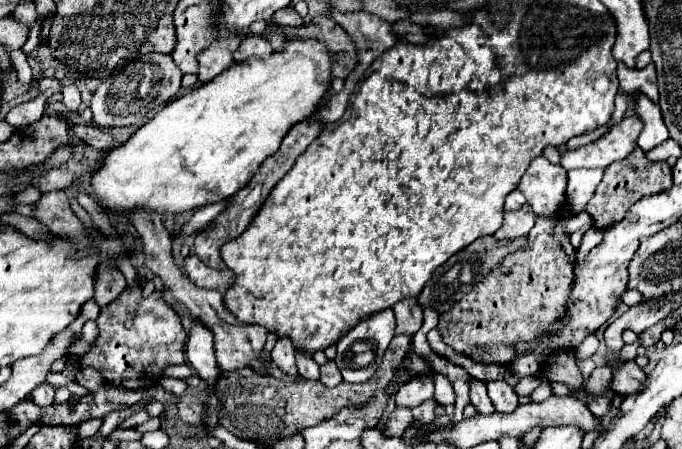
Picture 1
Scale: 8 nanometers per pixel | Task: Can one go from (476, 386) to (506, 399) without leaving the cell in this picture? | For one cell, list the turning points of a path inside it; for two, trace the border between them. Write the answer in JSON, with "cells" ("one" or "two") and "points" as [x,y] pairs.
{"cells":"two","points":[[486,384],[486,388],[490,400],[493,402],[495,412]]}

